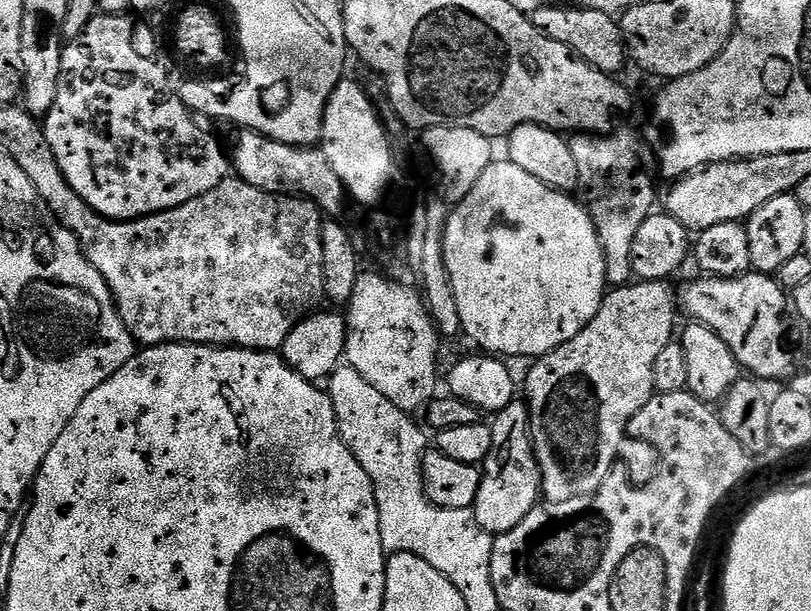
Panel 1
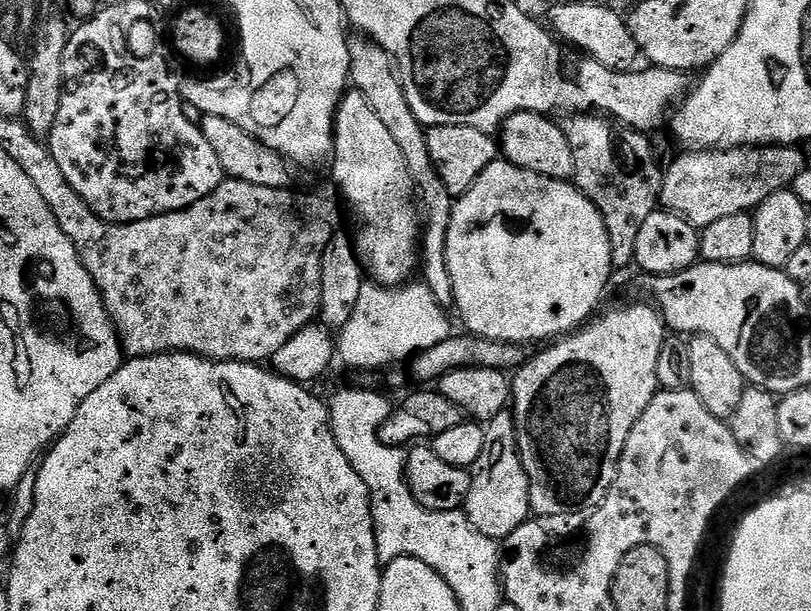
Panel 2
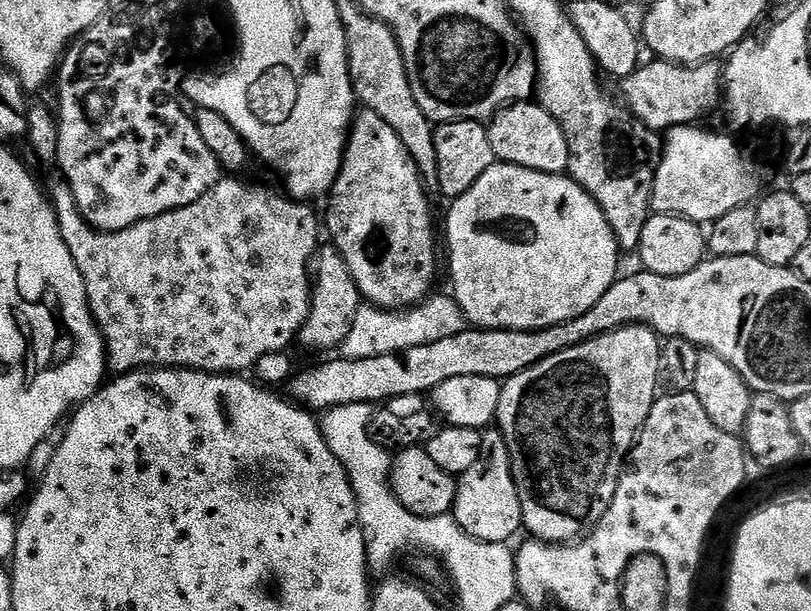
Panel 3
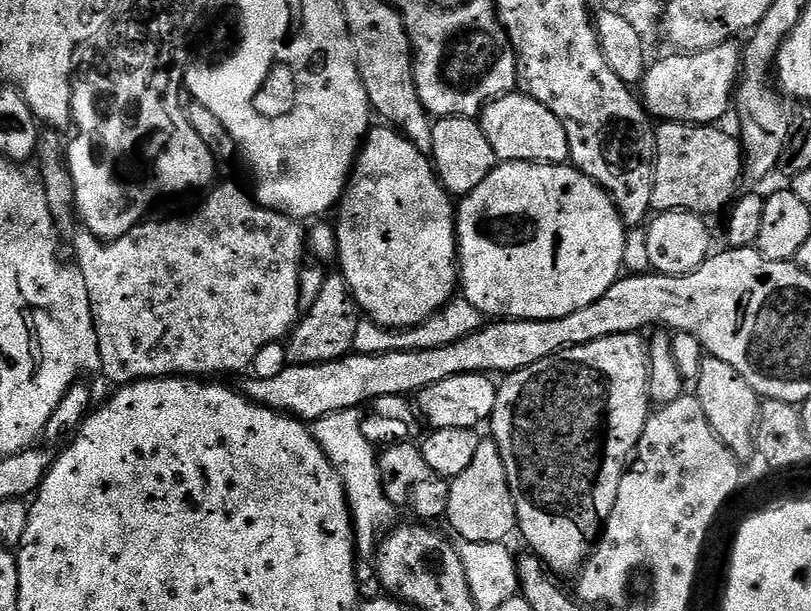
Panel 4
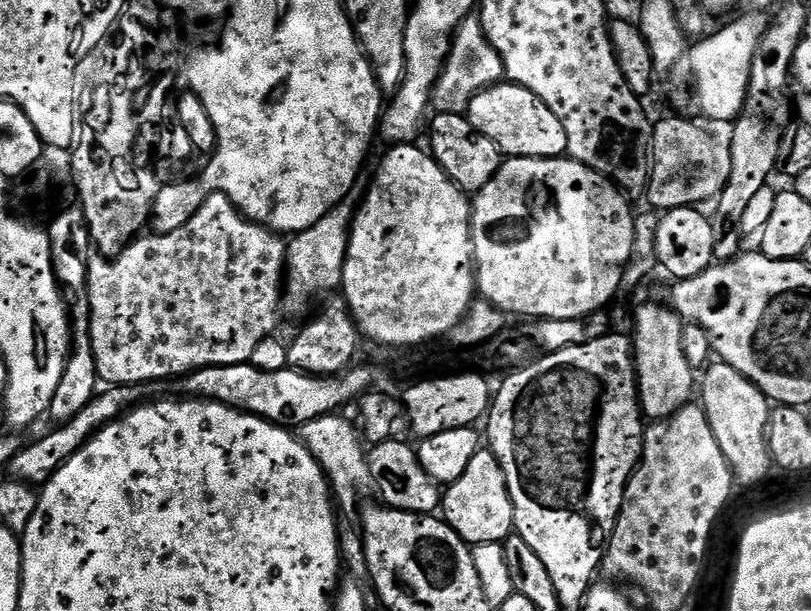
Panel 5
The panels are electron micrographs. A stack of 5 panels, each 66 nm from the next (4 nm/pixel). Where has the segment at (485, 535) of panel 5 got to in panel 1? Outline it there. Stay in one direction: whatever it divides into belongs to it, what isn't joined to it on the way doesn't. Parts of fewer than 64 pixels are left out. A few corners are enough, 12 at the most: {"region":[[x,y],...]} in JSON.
{"region":[[528,405],[495,413],[476,521],[514,530],[541,499]]}

